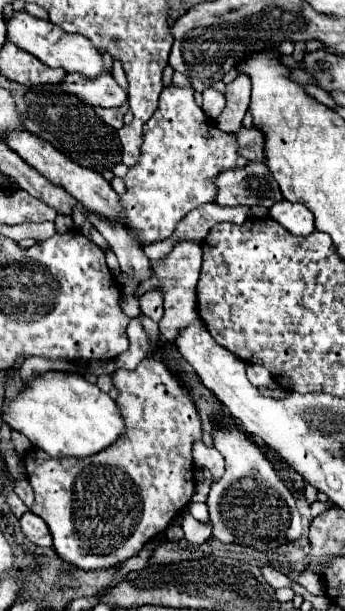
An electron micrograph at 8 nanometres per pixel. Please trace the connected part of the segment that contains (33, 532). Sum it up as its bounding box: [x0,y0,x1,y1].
[19,511,51,547]

